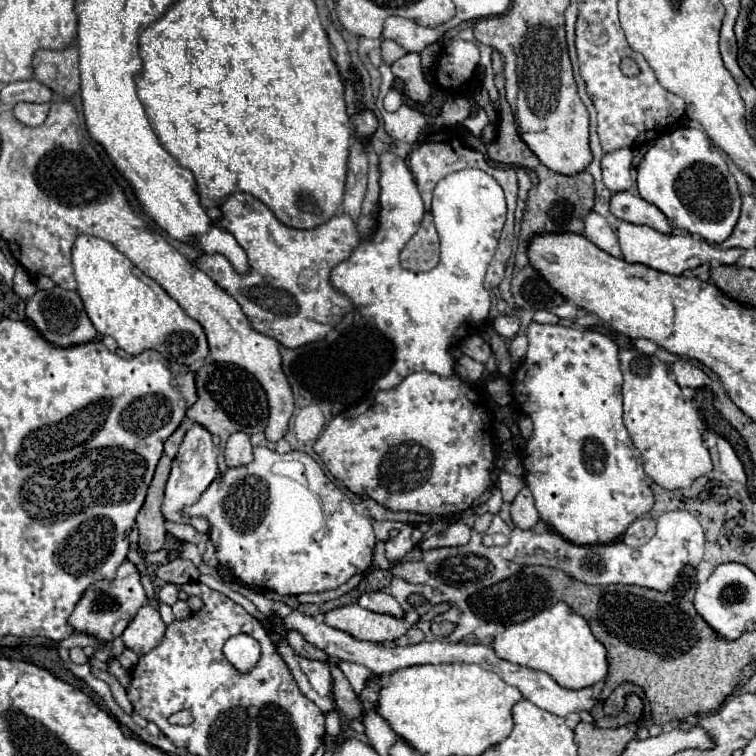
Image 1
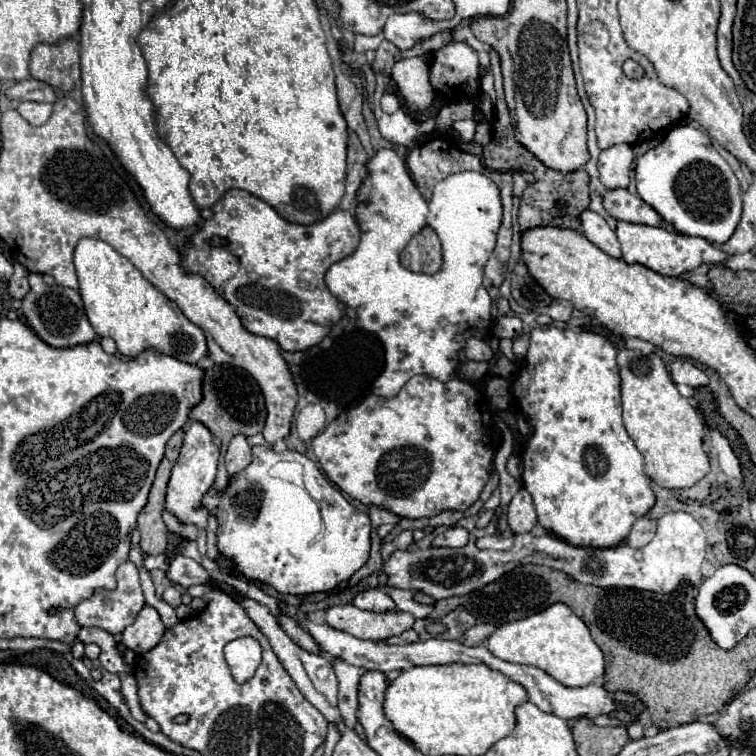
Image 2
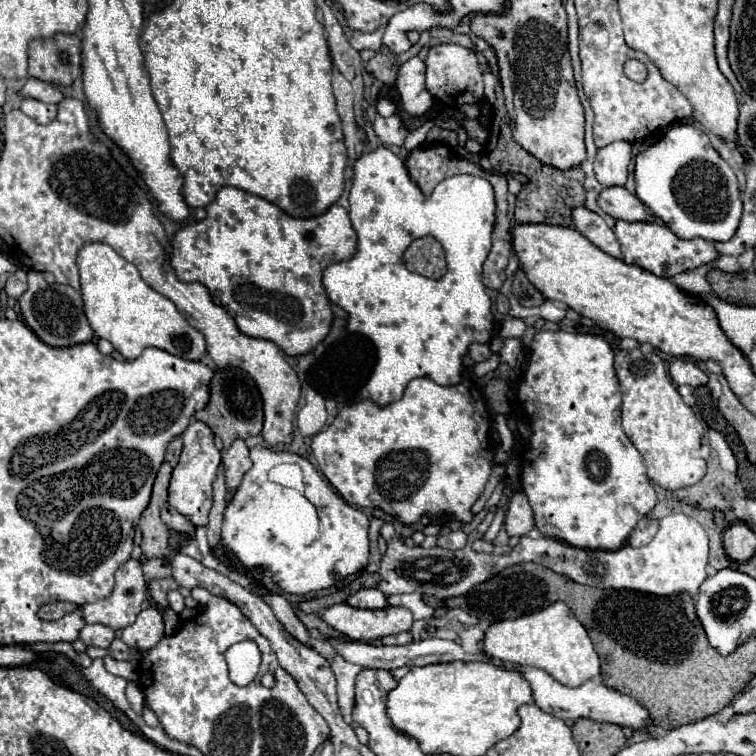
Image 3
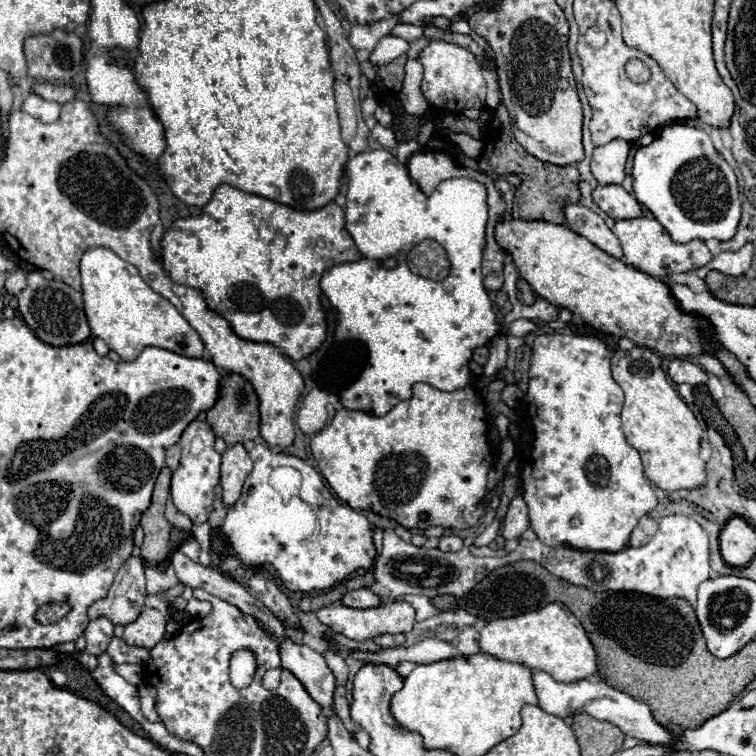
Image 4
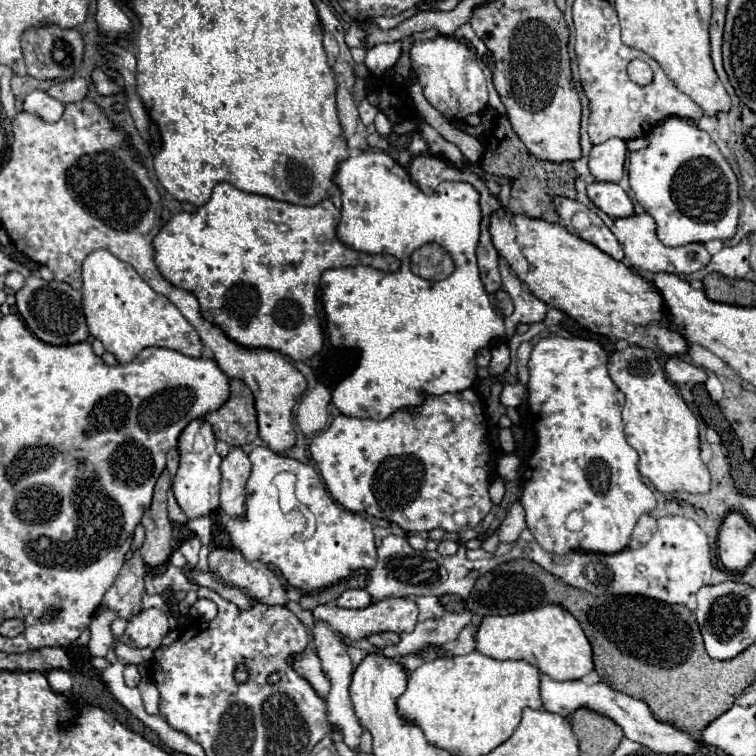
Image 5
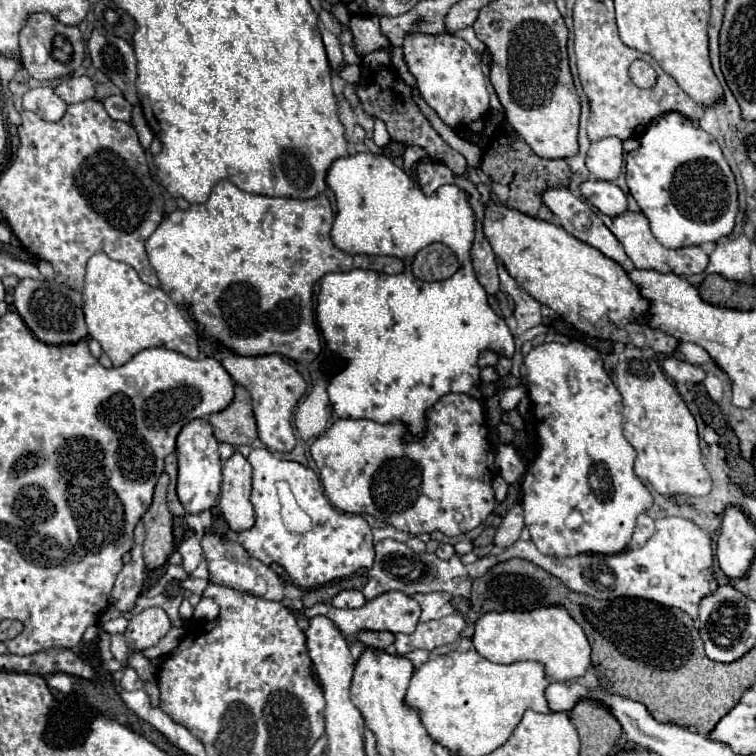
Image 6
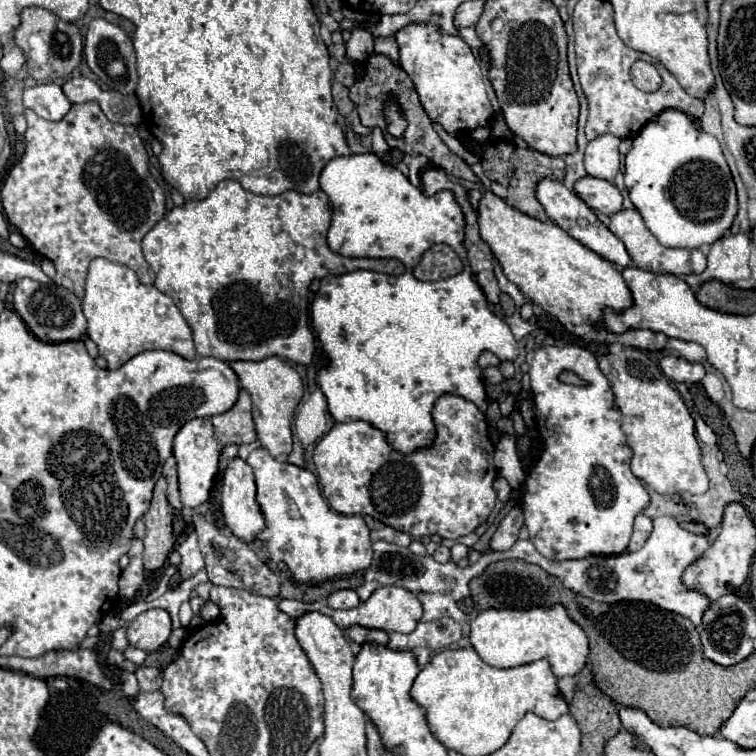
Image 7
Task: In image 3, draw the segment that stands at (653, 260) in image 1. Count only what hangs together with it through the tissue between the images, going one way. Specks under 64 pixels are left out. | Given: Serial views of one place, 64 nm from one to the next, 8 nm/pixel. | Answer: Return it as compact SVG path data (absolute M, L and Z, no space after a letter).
M618 220L614 226L614 234L620 240L622 246L622 254L626 256L626 264L636 264L660 278L670 278L674 274L686 272L686 270L694 270L700 268L712 260L718 258L718 252L714 250L714 246L702 238L692 238L692 240L680 240L672 234L672 230L668 230L664 224L658 222L624 222Z

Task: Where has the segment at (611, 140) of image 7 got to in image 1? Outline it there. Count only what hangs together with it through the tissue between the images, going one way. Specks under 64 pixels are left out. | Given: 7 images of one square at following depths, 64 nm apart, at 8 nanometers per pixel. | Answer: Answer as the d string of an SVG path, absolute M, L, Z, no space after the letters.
M618 148L616 152L606 152L602 156L602 180L610 192L630 190L632 186L630 164L632 164L630 148Z

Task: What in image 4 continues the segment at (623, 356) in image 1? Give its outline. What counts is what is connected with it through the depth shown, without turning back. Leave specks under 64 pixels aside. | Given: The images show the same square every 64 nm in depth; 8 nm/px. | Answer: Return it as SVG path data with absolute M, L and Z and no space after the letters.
M634 346L632 350L616 350L612 356L612 376L618 382L618 386L624 390L624 408L622 408L621 428L630 428L632 436L626 436L628 444L640 452L642 466L644 466L644 476L652 480L658 488L662 490L690 490L690 488L702 488L706 486L706 464L700 460L698 450L700 450L700 438L702 438L702 428L698 424L694 412L686 406L686 402L680 398L672 382L668 382L666 372L662 370L660 358L646 348Z

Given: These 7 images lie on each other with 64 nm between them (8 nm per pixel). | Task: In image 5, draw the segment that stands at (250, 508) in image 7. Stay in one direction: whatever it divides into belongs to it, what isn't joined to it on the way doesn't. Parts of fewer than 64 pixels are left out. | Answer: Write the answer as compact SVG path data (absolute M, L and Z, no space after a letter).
M234 448L220 466L222 484L220 484L220 508L232 516L244 516L244 500L246 500L246 482L250 476L250 460L240 450Z

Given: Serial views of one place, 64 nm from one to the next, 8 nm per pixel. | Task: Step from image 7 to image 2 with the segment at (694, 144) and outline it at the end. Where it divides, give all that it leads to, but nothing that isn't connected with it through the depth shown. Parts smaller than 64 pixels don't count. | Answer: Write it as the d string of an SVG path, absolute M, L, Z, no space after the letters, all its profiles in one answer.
M690 124L674 126L668 132L668 136L662 140L662 144L648 150L636 160L636 186L638 186L640 198L646 204L650 204L662 216L664 222L672 224L676 232L686 236L700 236L714 244L722 244L730 240L742 216L742 190L732 168L716 152L708 134Z

